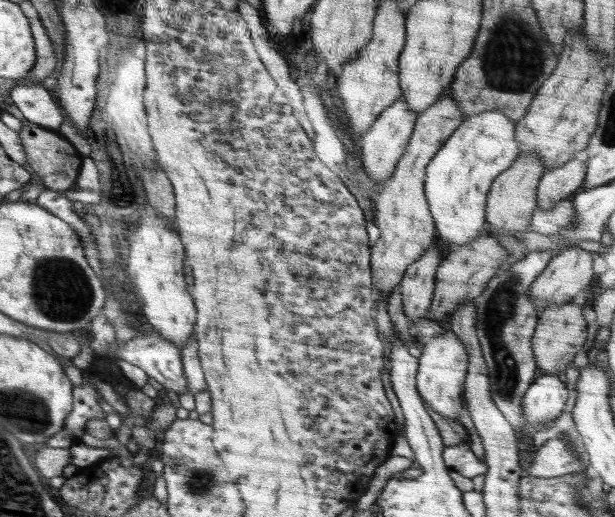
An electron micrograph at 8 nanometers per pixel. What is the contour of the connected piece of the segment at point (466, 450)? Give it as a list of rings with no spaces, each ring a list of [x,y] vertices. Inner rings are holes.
[[[468,442],[445,447],[443,461],[450,470],[456,471],[459,475],[470,480],[485,474],[489,469],[485,461],[479,461],[474,456]]]

